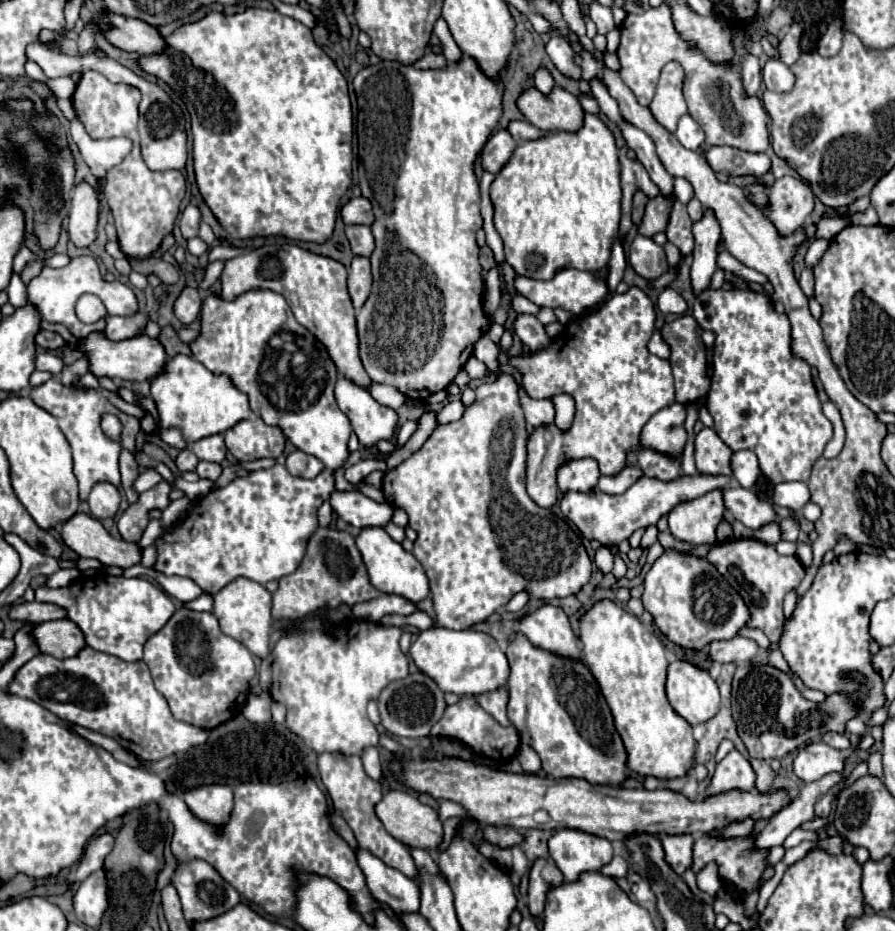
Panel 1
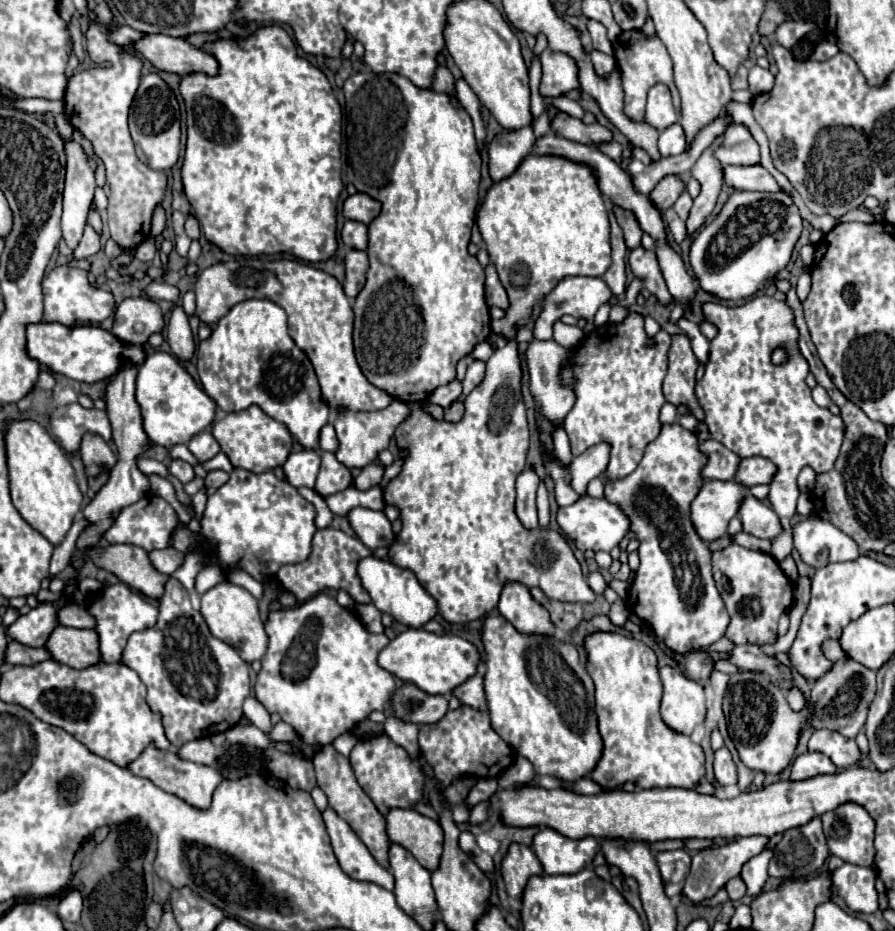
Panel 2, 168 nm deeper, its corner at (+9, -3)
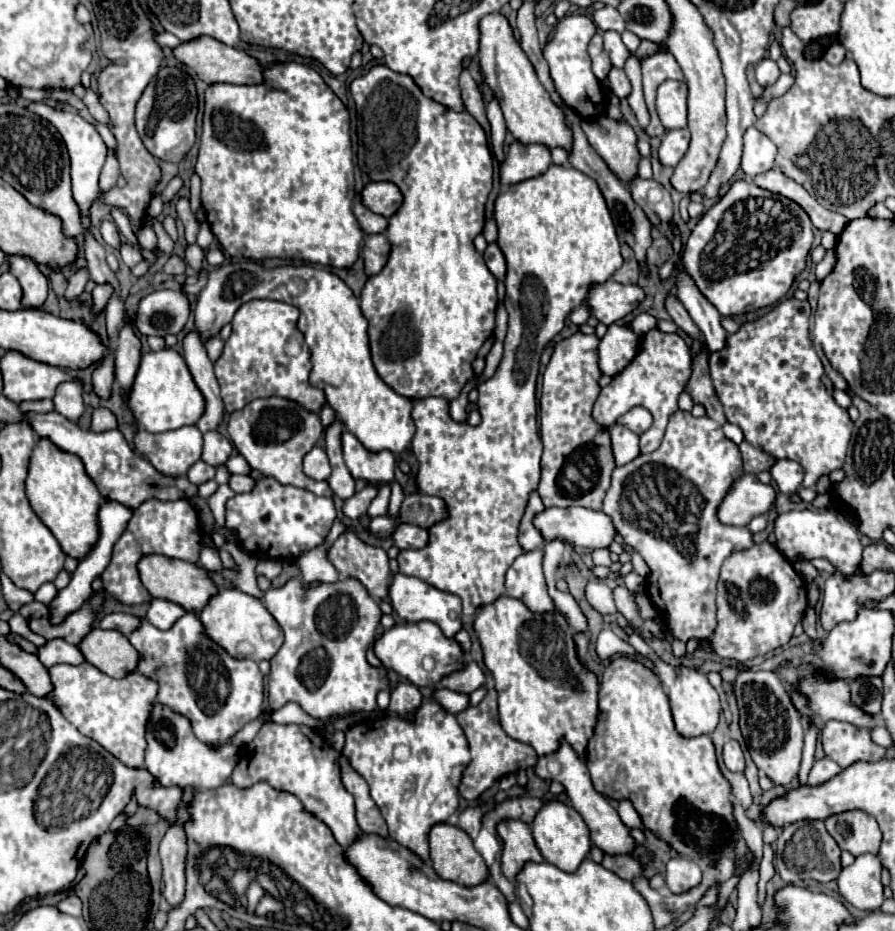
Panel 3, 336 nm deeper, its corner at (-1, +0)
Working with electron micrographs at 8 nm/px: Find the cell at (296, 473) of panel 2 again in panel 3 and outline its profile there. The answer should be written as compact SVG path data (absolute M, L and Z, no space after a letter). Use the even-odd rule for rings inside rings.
M314 447L304 457L304 473L316 481L324 481L330 477L330 463L328 463L326 451L322 447Z

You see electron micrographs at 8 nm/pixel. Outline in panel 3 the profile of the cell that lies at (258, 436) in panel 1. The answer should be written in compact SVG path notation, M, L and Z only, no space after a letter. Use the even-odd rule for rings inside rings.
M262 397L254 399L244 409L230 413L228 433L234 447L240 455L244 455L252 469L264 473L266 477L274 477L282 485L294 485L324 497L334 495L326 481L314 481L302 471L304 455L316 445L316 441L324 433L318 413L312 413L296 401L284 397Z

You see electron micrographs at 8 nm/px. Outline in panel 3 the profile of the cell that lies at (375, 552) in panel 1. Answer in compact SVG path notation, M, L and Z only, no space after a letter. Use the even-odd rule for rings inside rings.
M398 573L396 577L392 577L390 599L392 599L394 611L404 621L410 621L410 623L432 621L432 623L436 623L442 629L442 633L448 639L454 639L454 635L462 629L462 603L460 603L460 597L452 595L452 593L446 593L446 591L438 591L432 585L424 583L422 579L406 577L406 575Z

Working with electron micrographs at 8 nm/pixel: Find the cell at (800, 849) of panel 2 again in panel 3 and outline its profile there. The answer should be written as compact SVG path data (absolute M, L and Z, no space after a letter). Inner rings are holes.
M796 821L784 825L784 831L776 841L776 871L786 883L800 879L816 879L820 883L836 881L840 869L840 847L826 831L824 821Z

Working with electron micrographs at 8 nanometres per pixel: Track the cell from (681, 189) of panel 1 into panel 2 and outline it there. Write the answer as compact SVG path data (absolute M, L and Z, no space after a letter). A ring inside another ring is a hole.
M682 192L682 196L676 200L676 204L674 204L674 210L676 210L676 214L682 218L682 220L686 220L686 216L688 216L688 212L690 212L690 206L692 206L692 198L690 198L690 194L688 192Z

